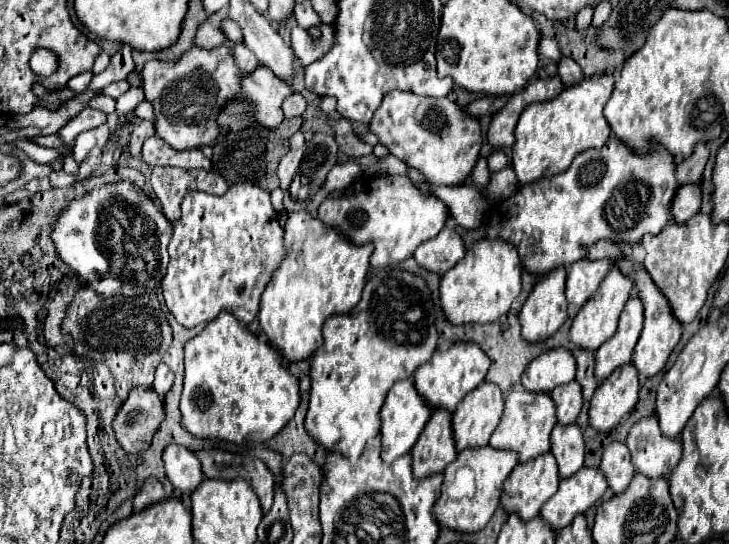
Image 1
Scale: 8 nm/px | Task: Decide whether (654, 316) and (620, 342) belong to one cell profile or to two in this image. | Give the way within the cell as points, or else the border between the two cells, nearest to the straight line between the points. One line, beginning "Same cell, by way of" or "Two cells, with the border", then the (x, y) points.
Two cells, with the border (632, 362), (632, 354), (635, 350), (635, 345), (639, 340), (641, 331), (643, 330), (644, 323), (643, 304), (641, 303), (641, 300), (637, 297)

